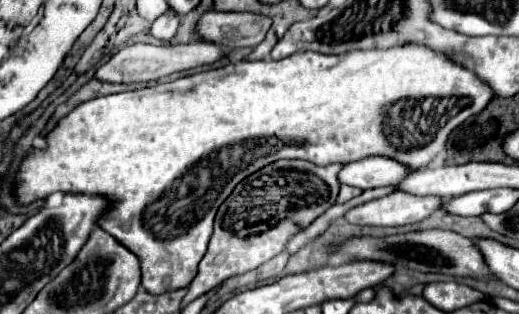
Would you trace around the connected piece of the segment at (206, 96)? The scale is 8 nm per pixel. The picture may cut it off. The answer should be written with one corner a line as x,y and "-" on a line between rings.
405,44
405,46
395,46
389,50
353,50
349,54
339,54
339,56
327,56
327,54
317,54
317,52
297,52
289,58
283,58
279,62
275,60
261,60
261,62
239,62
239,64
229,64
225,68
217,70
207,70
199,72
187,78
179,78
177,82
169,84
159,84
149,90
133,90
133,92
121,92
121,94
109,94
107,98
93,98
81,106
77,106
73,112
69,112
53,132
47,136
47,148
43,152
33,150
21,164
21,170
17,174
17,196
23,204
35,202
37,198
47,198
49,194
63,190
63,192
85,192
85,194
105,194
113,200
113,210
101,218
101,228
115,236
123,246
127,246
133,254
141,258
141,284
147,292
151,294
163,294
175,288
189,286
191,280
197,274
197,264
201,262
209,238
213,234
213,218
217,214
217,208
223,204
223,200
233,192
235,184
239,184
243,178
249,174
261,170
263,166
281,160
281,158
303,158
319,166
327,166
333,162
355,162
365,156
391,156
415,170
429,166
433,158
445,150
445,142
449,134
467,118
473,114
479,114
489,100
493,98
493,92
489,86
485,86
475,74
465,70
463,66
447,60
445,56
419,46
419,44

